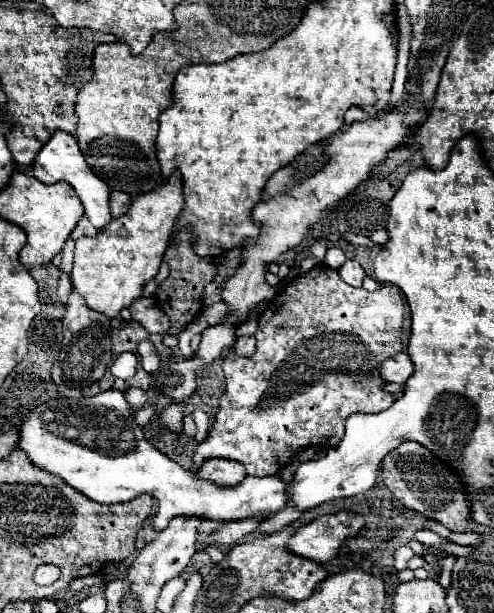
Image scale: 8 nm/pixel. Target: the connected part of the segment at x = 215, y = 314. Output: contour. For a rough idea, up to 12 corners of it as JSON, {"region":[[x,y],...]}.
{"region":[[223,302],[207,306],[203,316],[209,324],[217,324],[227,306]]}

